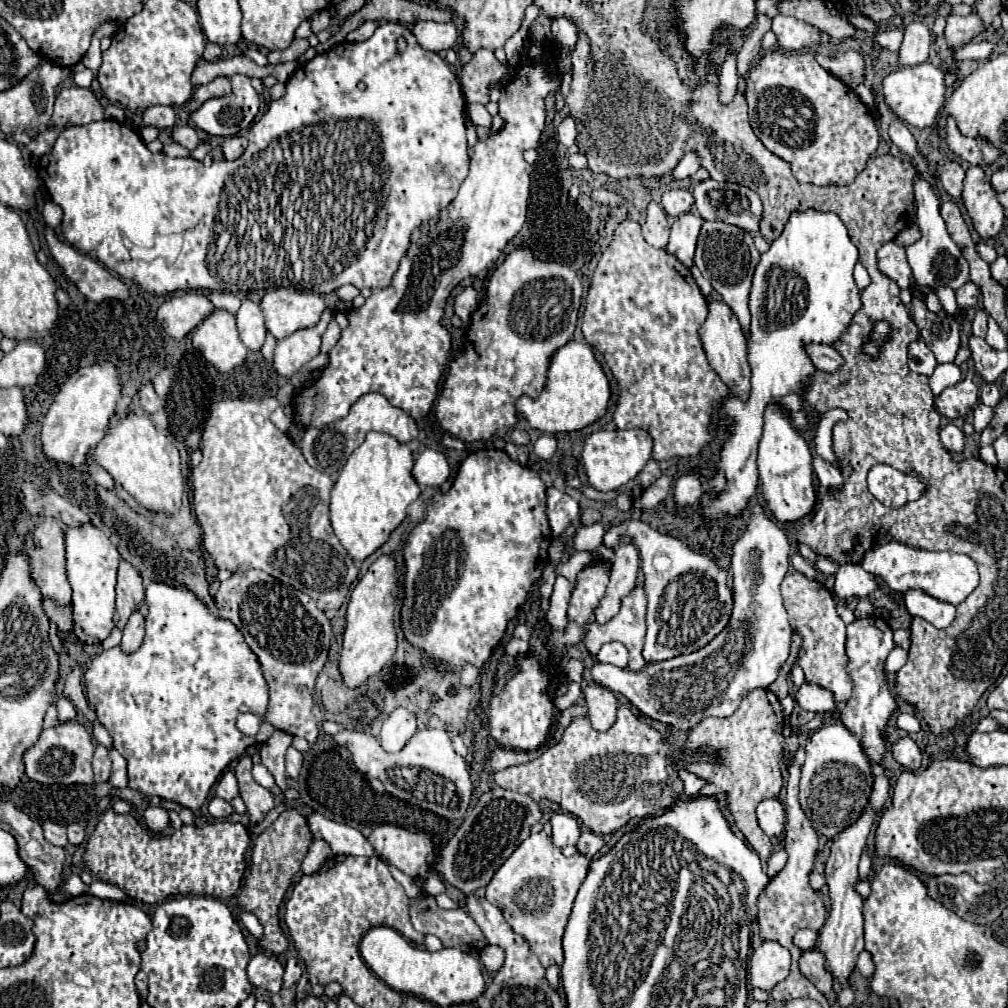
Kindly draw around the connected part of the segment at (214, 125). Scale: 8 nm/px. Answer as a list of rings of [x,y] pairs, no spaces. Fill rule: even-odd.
[[[234,76],[232,78],[232,94],[230,96],[222,96],[222,98],[210,98],[208,102],[204,102],[198,110],[190,112],[190,120],[194,122],[194,126],[202,128],[208,134],[214,136],[236,136],[240,130],[248,128],[250,122],[254,120],[254,116],[258,114],[260,108],[260,96],[258,92],[252,88],[250,80],[236,80],[236,78],[246,78],[246,76]]]

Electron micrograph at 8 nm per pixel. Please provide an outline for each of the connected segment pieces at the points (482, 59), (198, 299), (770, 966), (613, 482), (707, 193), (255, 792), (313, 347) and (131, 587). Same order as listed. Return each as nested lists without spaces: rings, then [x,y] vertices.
[[[478,50],[472,60],[462,68],[460,82],[468,102],[488,104],[490,90],[498,86],[507,76],[510,66],[505,66],[496,60],[494,52]]]
[[[184,292],[166,298],[156,310],[156,320],[168,336],[180,340],[192,332],[212,310],[214,306],[206,296]]]
[[[764,940],[750,956],[748,978],[754,988],[772,990],[788,976],[790,952],[776,940]]]
[[[598,430],[582,448],[582,466],[588,476],[588,484],[600,492],[618,490],[636,478],[652,454],[652,438],[646,430]]]
[[[708,178],[694,186],[694,200],[704,220],[722,220],[752,234],[758,232],[762,202],[754,190],[734,182],[716,182]]]
[[[244,754],[236,768],[234,774],[238,778],[238,786],[240,786],[240,798],[246,804],[246,814],[250,816],[250,824],[258,824],[264,820],[264,816],[274,808],[274,798],[270,794],[270,790],[266,790],[264,786],[260,786],[254,778],[252,778],[252,760],[248,754]]]
[[[324,310],[320,316],[320,322],[310,328],[296,330],[284,340],[278,340],[274,350],[274,368],[280,376],[290,378],[294,372],[298,372],[306,362],[318,356],[320,352],[320,338],[332,320],[332,312]]]
[[[120,560],[118,566],[118,584],[116,584],[116,612],[114,612],[114,624],[118,628],[124,628],[130,614],[136,606],[144,602],[144,586],[140,574],[136,574],[136,568]]]

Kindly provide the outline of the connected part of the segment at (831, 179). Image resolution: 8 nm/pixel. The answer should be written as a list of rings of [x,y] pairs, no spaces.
[[[780,48],[764,52],[746,78],[746,100],[754,134],[772,154],[790,164],[792,174],[802,184],[846,186],[854,182],[854,178],[864,170],[868,158],[878,148],[874,118],[862,104],[860,96],[840,78],[824,70],[810,52],[786,52]]]

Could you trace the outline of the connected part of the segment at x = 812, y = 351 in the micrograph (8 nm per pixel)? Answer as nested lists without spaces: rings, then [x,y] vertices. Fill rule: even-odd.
[[[810,344],[806,350],[808,350],[808,356],[812,358],[814,366],[822,372],[838,372],[844,364],[844,358],[832,346]]]

